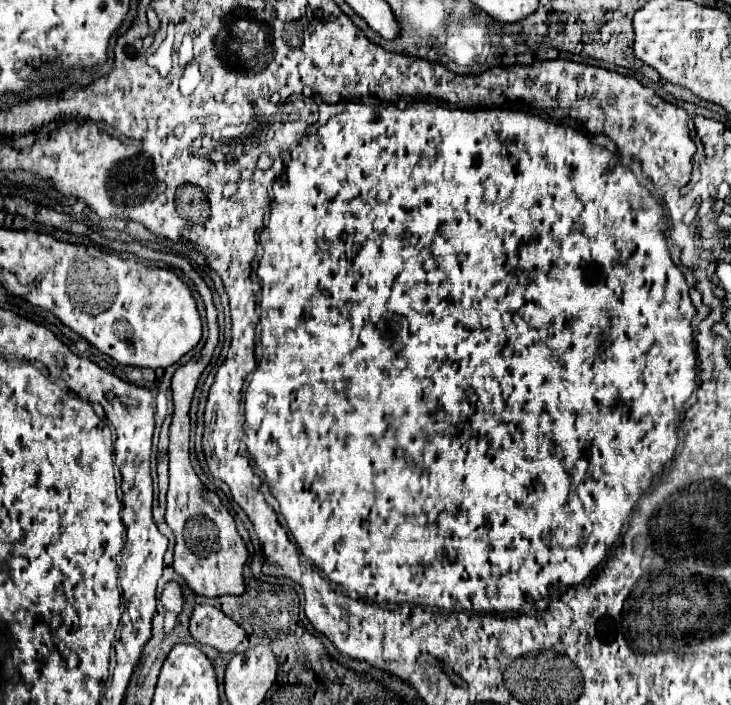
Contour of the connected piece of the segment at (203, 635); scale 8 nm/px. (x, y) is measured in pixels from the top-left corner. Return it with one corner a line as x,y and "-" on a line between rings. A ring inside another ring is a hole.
196,606
190,620
190,634
196,642
208,644
220,652
232,652
244,640
246,632
230,616
214,606

